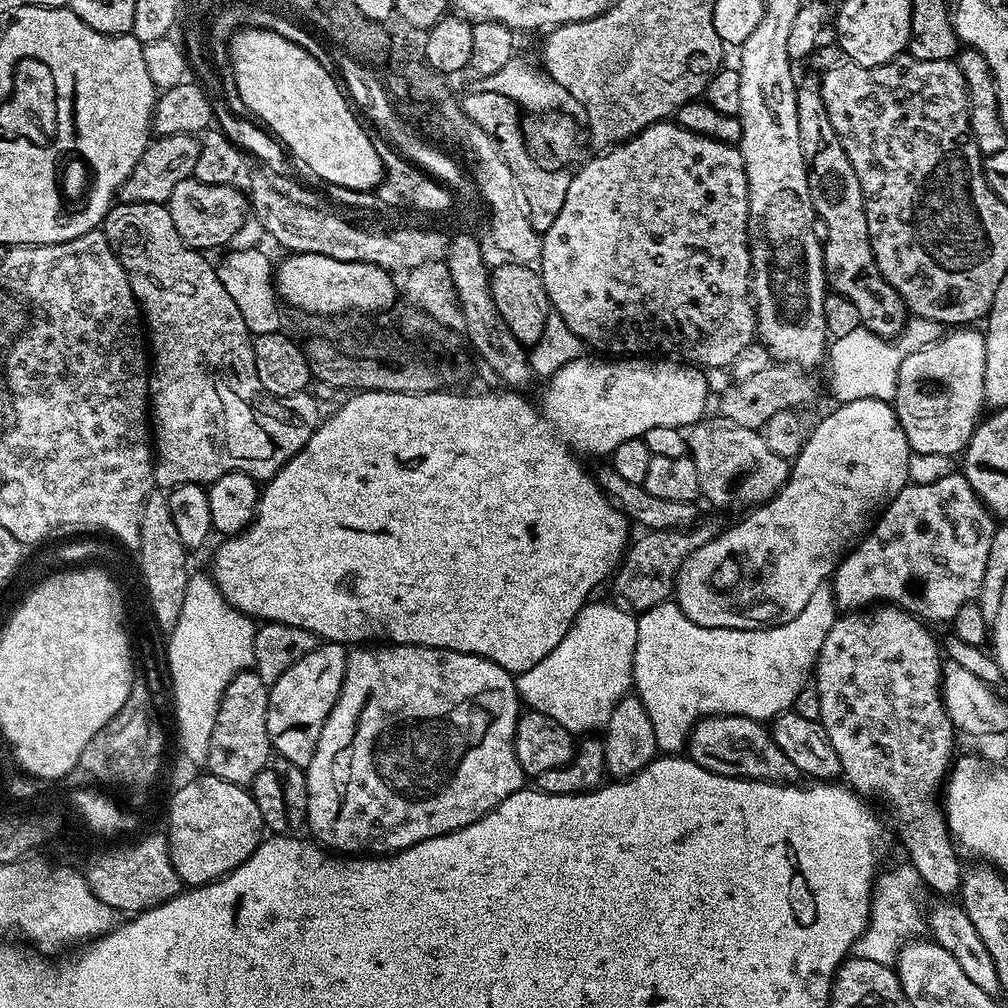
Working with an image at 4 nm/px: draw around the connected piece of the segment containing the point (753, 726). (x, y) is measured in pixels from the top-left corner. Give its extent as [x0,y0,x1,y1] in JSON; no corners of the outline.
[686,716,798,784]

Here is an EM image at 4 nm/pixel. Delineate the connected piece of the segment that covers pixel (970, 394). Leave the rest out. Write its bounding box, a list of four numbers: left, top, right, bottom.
[892,326,985,456]

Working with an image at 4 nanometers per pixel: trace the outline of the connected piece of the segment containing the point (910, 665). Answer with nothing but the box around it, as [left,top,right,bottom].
[814,603,961,898]

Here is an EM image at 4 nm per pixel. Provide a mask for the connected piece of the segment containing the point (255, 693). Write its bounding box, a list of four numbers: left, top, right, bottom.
[206,670,274,786]

